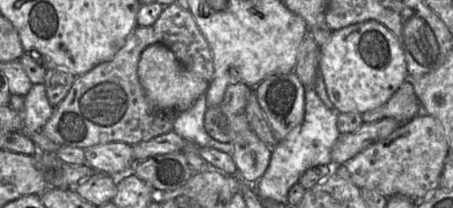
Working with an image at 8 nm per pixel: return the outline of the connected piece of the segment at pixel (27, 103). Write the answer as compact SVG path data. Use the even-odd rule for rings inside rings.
M33 84L24 96L23 123L29 133L41 131L54 107L49 103L45 84Z

